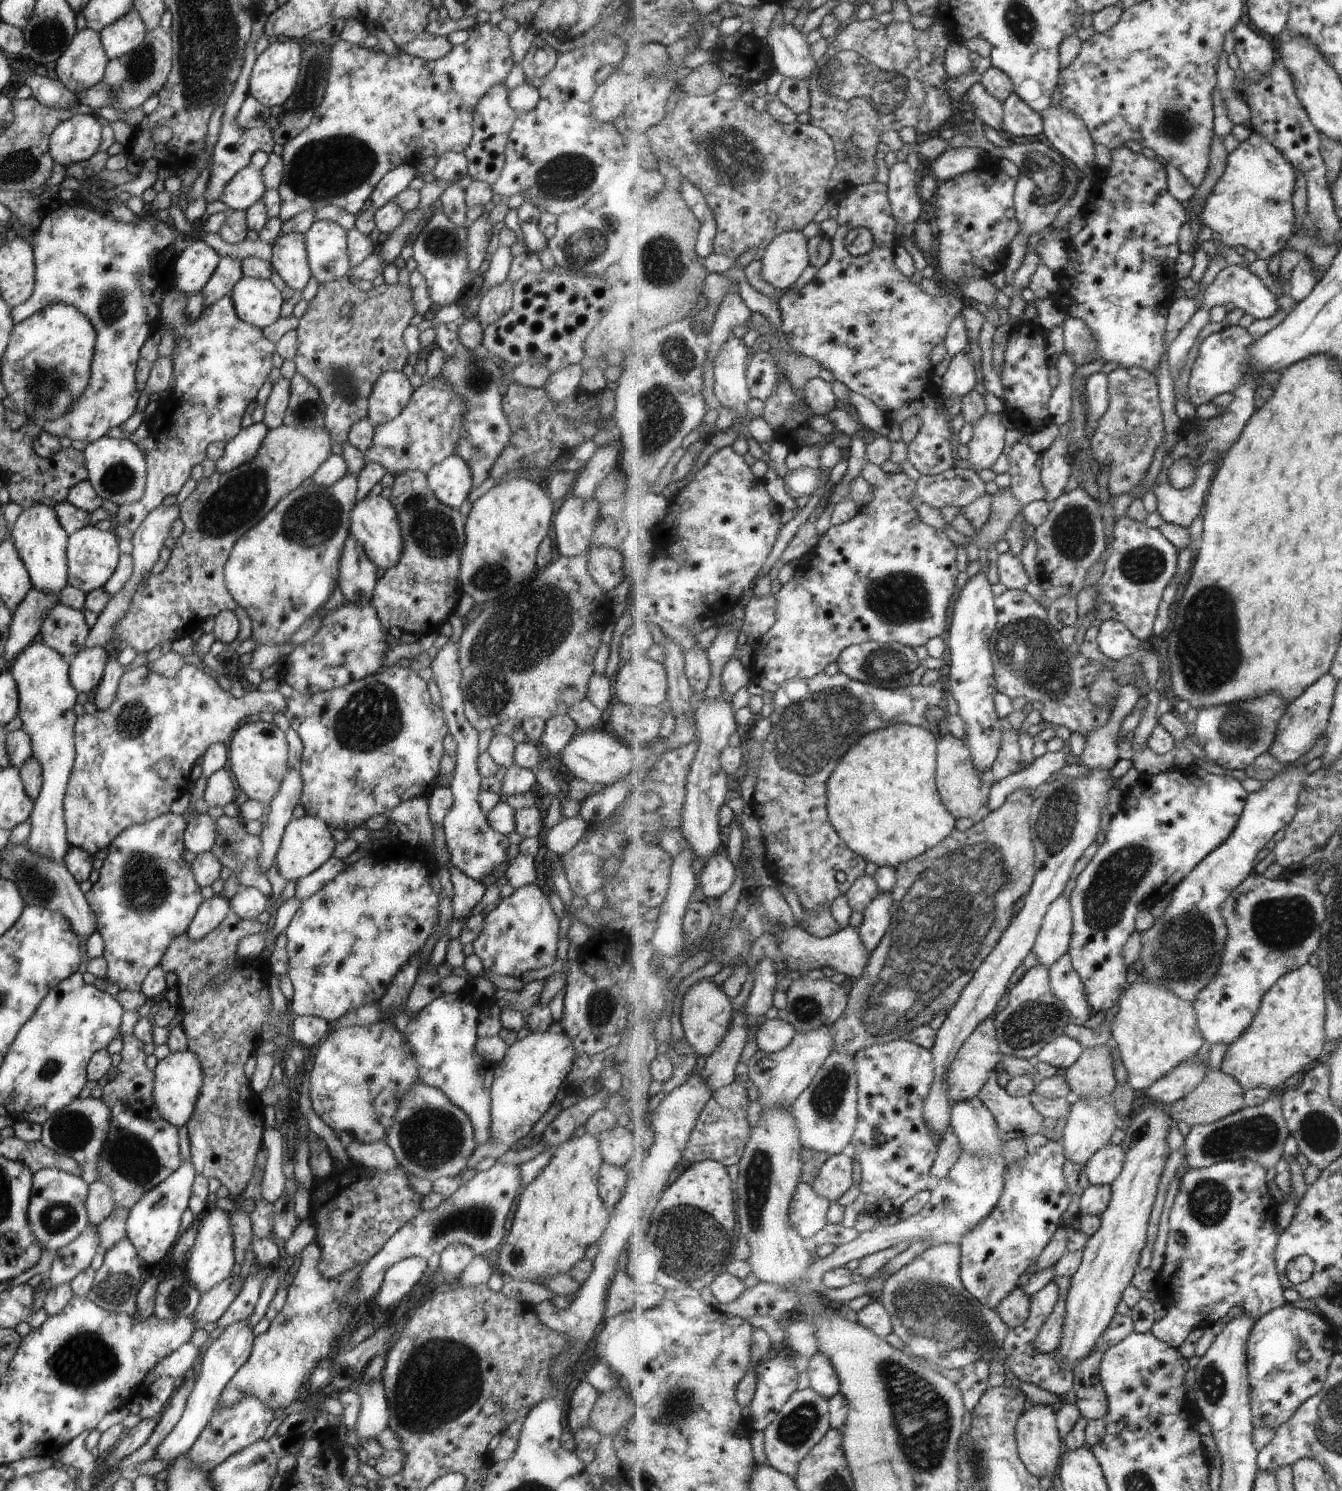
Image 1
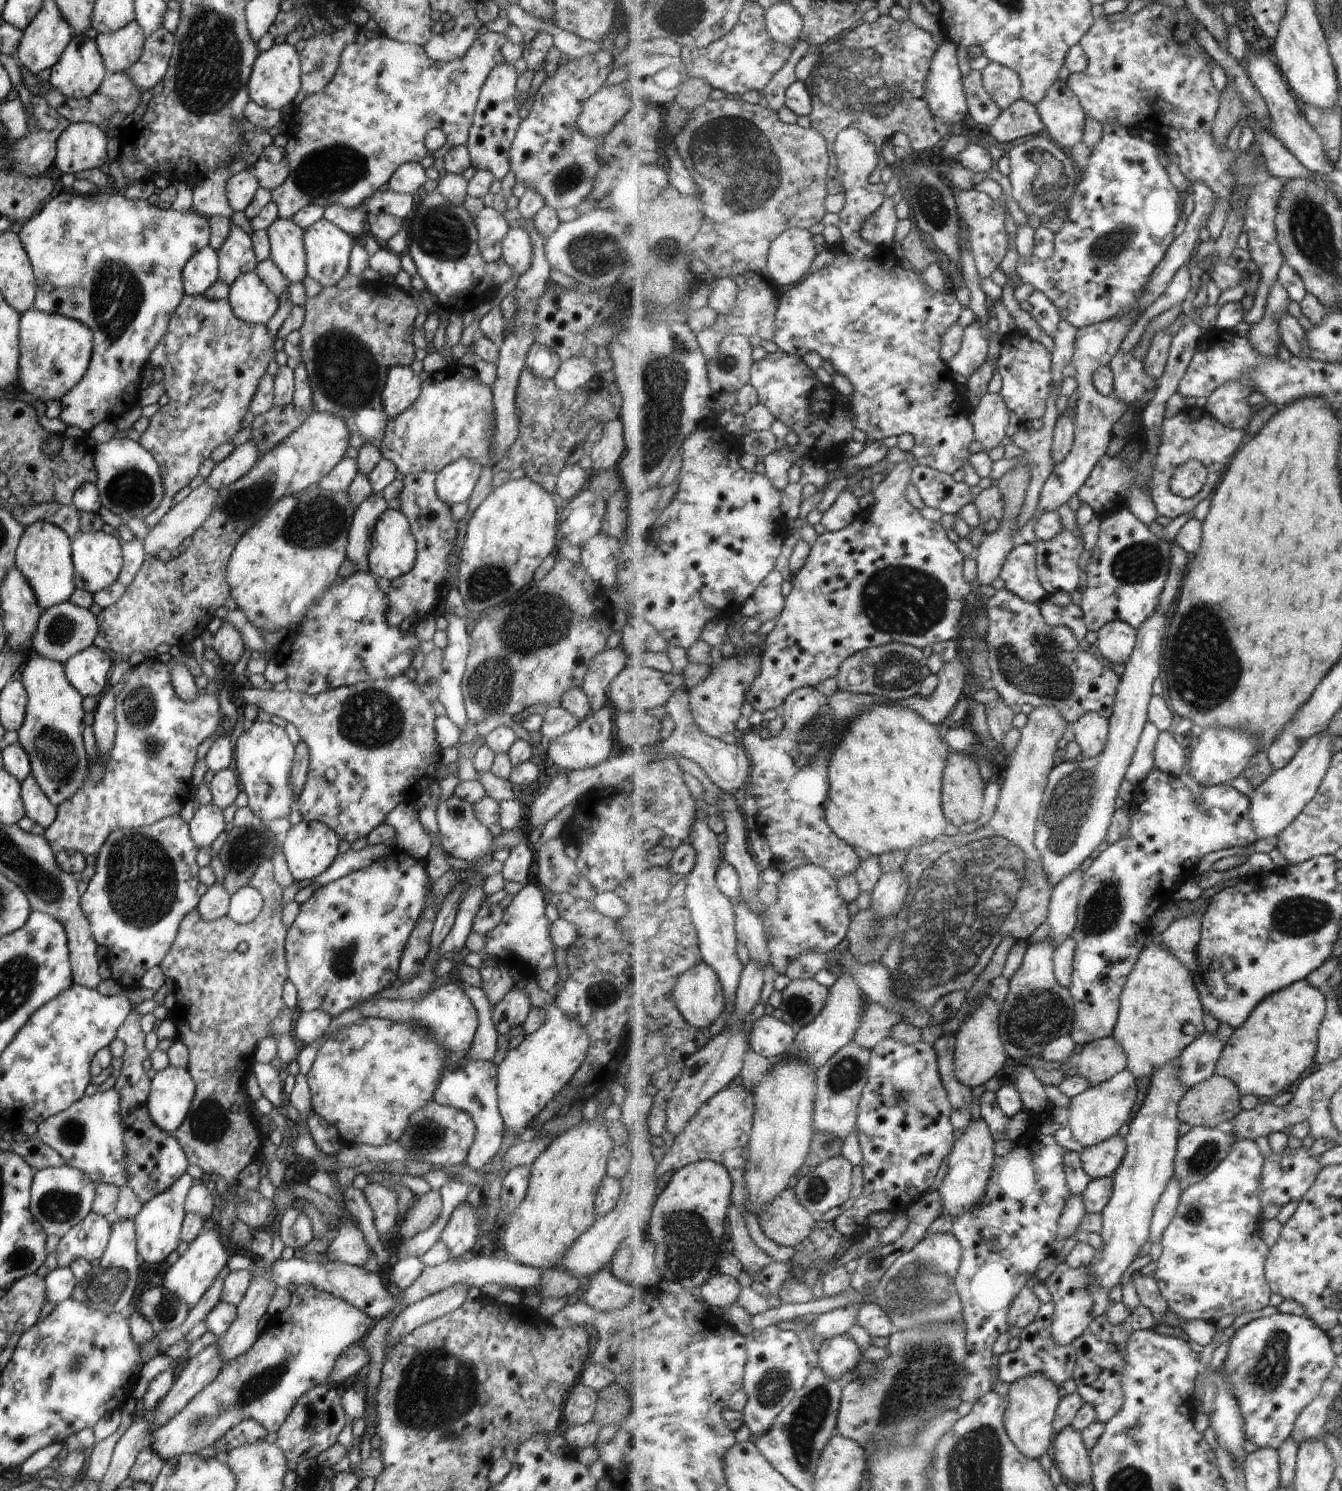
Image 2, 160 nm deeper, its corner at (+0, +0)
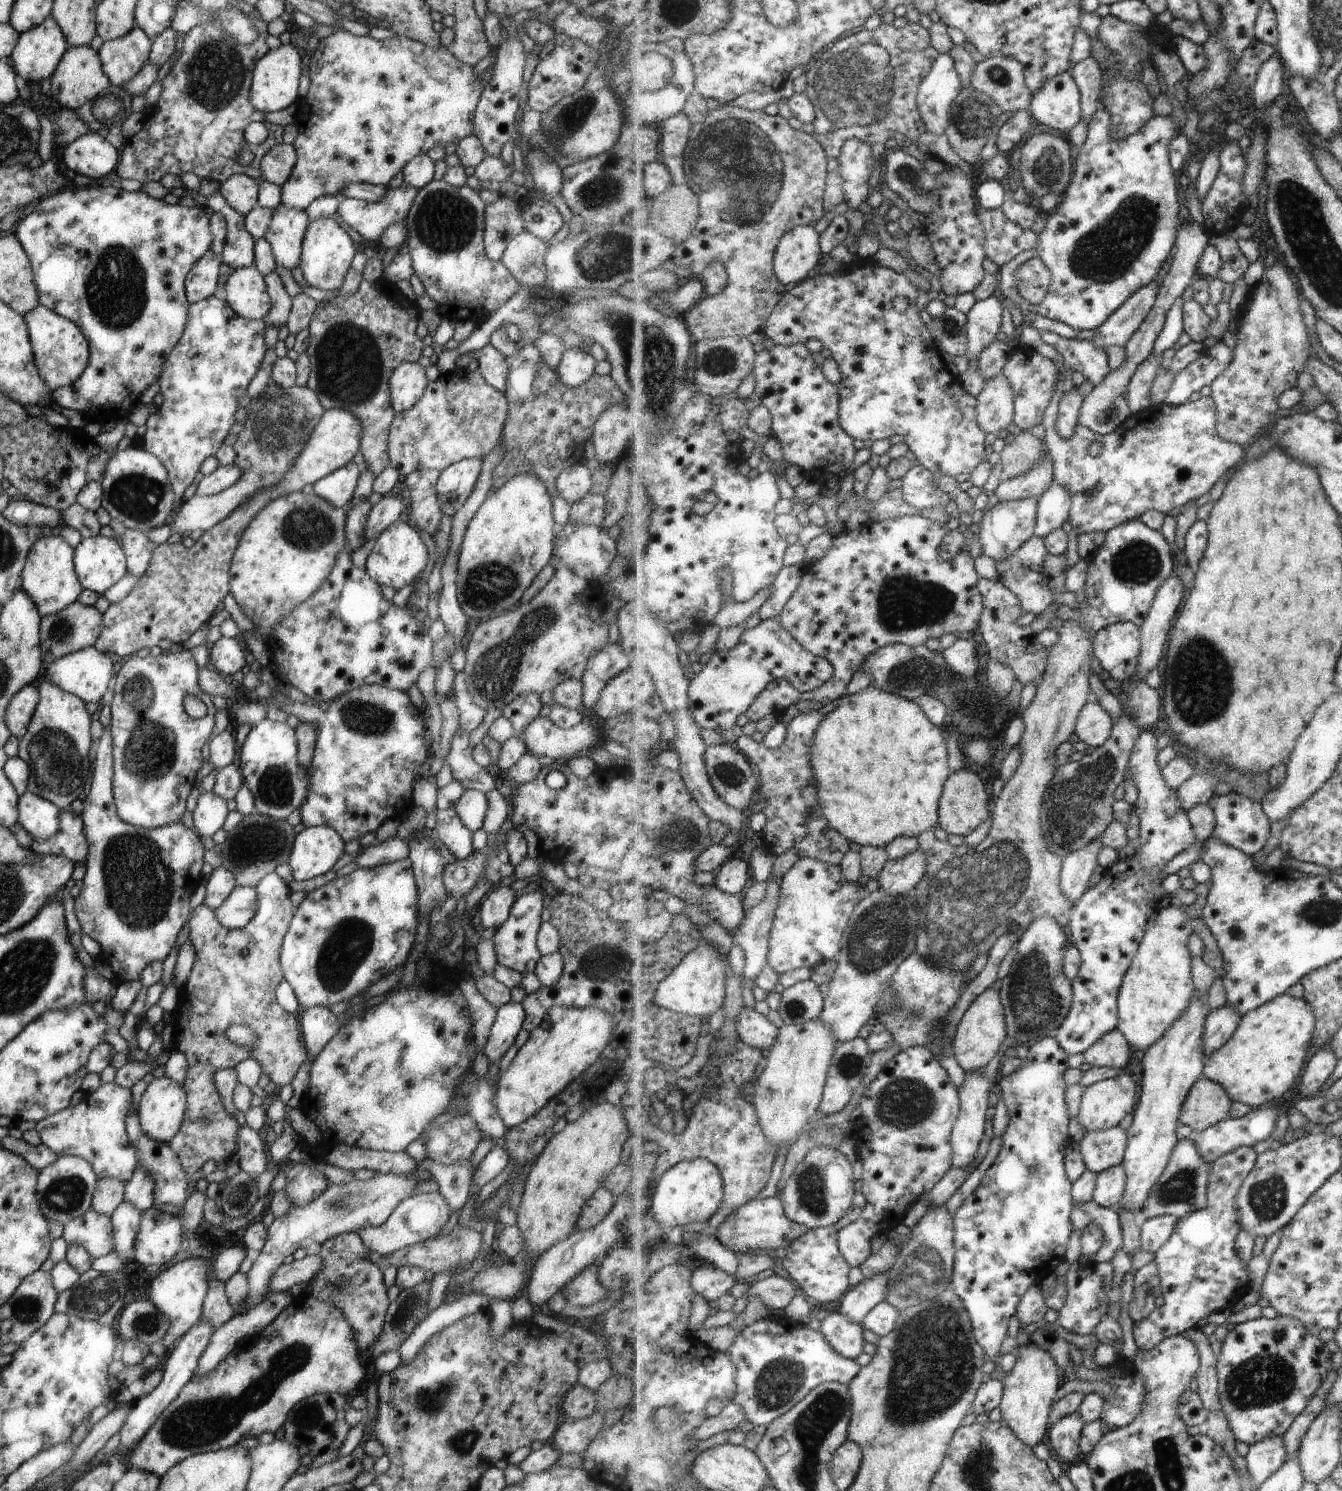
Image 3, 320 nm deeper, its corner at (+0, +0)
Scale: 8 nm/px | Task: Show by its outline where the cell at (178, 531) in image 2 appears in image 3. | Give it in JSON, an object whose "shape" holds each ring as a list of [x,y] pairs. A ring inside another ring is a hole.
{"shape":[[[267,380],[267,384],[263,384],[259,396],[249,396],[247,391],[243,392],[238,398],[238,406],[239,412],[235,412],[234,420],[239,420],[243,429],[236,434],[232,447],[236,454],[234,464],[240,468],[239,476],[221,492],[205,496],[194,494],[188,500],[183,500],[177,518],[166,526],[168,533],[181,535],[185,532],[189,534],[196,528],[207,530],[229,516],[257,491],[274,487],[292,467],[295,457],[305,446],[308,434],[324,411],[315,393],[306,385],[293,383],[289,390],[284,391],[274,380]]]}

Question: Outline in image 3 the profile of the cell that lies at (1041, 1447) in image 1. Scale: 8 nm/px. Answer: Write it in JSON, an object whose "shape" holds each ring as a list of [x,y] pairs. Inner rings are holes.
{"shape":[[[1035,1343],[1021,1345],[1015,1352],[1018,1352],[1015,1368],[1003,1378],[1004,1393],[1002,1403],[999,1405],[1002,1422],[1012,1428],[1025,1444],[1037,1446],[1050,1430],[1053,1402],[1064,1380],[1051,1353],[1039,1348]]]}

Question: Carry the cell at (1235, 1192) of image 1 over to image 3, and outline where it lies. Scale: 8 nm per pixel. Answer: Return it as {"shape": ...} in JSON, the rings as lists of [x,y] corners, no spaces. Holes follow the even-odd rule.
{"shape":[[[1239,1147],[1213,1164],[1208,1184],[1208,1207],[1179,1220],[1170,1241],[1155,1254],[1163,1283],[1164,1304],[1152,1312],[1147,1324],[1135,1325],[1134,1340],[1138,1349],[1150,1351],[1166,1338],[1197,1327],[1201,1318],[1213,1312],[1231,1310],[1252,1284],[1247,1264],[1239,1260],[1235,1238],[1241,1230],[1236,1196],[1251,1174],[1258,1154],[1253,1147]]]}

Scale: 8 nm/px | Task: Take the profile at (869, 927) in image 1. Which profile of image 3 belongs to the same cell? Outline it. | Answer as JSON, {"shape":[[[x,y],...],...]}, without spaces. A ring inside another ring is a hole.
{"shape":[[[914,848],[908,855],[889,859],[879,876],[879,887],[894,895],[909,895],[928,872],[928,854],[924,848]]]}

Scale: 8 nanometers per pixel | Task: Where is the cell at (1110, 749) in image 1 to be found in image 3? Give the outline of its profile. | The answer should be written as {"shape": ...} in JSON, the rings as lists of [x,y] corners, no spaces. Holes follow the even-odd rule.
{"shape":[[[1090,700],[1078,718],[1076,734],[1084,741],[1089,750],[1103,746],[1111,738],[1114,721],[1111,716],[1099,706],[1096,700]]]}

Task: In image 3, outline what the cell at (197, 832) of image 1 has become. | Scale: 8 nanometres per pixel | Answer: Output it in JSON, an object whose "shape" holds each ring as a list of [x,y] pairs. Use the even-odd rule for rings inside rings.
{"shape":[[[199,789],[195,807],[192,811],[193,830],[199,838],[210,837],[222,828],[223,821],[227,816],[226,800],[217,796],[212,790]]]}

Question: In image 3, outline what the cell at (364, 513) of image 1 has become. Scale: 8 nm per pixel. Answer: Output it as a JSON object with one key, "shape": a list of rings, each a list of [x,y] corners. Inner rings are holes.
{"shape":[[[393,521],[377,536],[373,548],[366,558],[364,569],[368,577],[379,586],[390,586],[393,590],[406,587],[416,580],[427,562],[427,548],[412,526]]]}

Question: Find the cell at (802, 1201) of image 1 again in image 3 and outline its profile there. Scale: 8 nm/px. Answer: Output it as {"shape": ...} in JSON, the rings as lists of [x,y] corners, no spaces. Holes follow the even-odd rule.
{"shape":[[[779,1194],[766,1199],[753,1199],[736,1208],[718,1228],[715,1238],[733,1252],[758,1251],[771,1253],[777,1248],[787,1248],[810,1230],[787,1218]]]}

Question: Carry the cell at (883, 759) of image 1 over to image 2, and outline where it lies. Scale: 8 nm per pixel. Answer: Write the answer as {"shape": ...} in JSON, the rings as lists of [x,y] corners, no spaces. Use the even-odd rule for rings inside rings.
{"shape":[[[882,701],[872,704],[872,707],[866,708],[864,711],[861,711],[858,715],[854,716],[854,719],[851,720],[850,725],[848,726],[847,734],[838,744],[838,747],[835,749],[834,755],[832,756],[829,764],[830,770],[828,772],[830,779],[830,795],[826,802],[827,822],[830,824],[830,827],[853,848],[863,848],[871,855],[877,855],[878,857],[886,852],[899,849],[907,849],[909,852],[912,846],[919,846],[920,844],[925,844],[939,838],[939,836],[943,835],[945,828],[947,828],[947,823],[949,823],[943,812],[942,786],[951,751],[952,750],[945,741],[945,738],[941,738],[937,725],[931,724],[931,721],[928,721],[918,712],[915,712],[915,709],[904,707],[903,705],[890,705],[889,703],[883,703]]]}

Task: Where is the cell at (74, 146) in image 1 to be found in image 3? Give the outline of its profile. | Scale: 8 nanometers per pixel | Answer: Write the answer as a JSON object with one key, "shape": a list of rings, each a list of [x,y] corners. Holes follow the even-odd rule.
{"shape":[[[87,131],[67,143],[61,154],[63,170],[87,178],[104,179],[116,167],[118,158],[115,148],[100,134]]]}

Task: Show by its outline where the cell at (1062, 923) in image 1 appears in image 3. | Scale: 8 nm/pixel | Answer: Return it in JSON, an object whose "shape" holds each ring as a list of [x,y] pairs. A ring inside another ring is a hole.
{"shape":[[[1099,837],[1086,847],[1069,854],[1062,864],[1062,889],[1069,900],[1079,900],[1091,883],[1093,870],[1099,866],[1099,852],[1103,850],[1103,842]]]}

